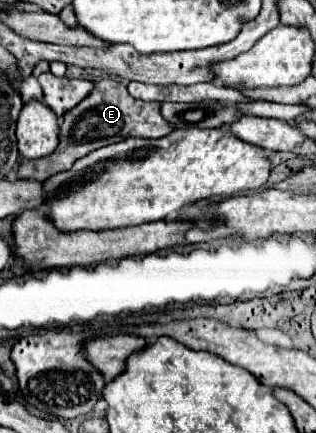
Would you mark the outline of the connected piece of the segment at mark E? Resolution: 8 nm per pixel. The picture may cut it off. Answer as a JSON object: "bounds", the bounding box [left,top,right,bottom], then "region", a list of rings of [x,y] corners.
{"bounds":[18,77,174,181],"region":[[[98,77],[94,79],[94,89],[90,91],[90,95],[78,103],[70,113],[66,113],[66,117],[62,119],[60,125],[60,145],[54,151],[54,155],[50,157],[42,157],[42,159],[34,159],[34,161],[22,161],[20,163],[20,171],[18,177],[20,179],[38,179],[38,181],[46,181],[48,177],[68,171],[78,159],[82,159],[84,155],[124,141],[128,135],[142,135],[142,137],[150,137],[150,139],[158,139],[162,135],[168,135],[174,129],[172,123],[168,123],[162,115],[160,115],[160,103],[158,101],[138,101],[134,99],[128,89],[118,83],[116,79],[110,77]]]}

